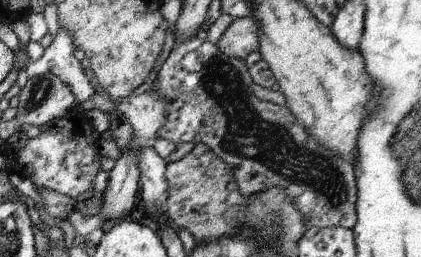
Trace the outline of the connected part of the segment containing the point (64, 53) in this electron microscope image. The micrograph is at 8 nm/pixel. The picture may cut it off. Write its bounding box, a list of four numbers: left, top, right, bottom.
[26,28,96,103]

